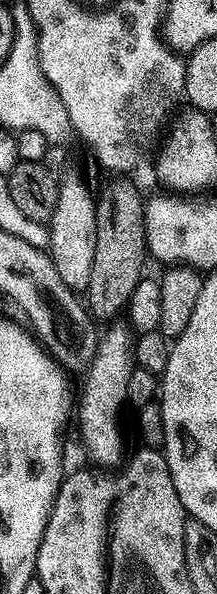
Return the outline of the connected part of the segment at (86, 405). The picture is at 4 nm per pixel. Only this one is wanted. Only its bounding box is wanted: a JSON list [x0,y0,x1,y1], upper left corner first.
[78,322,134,470]

